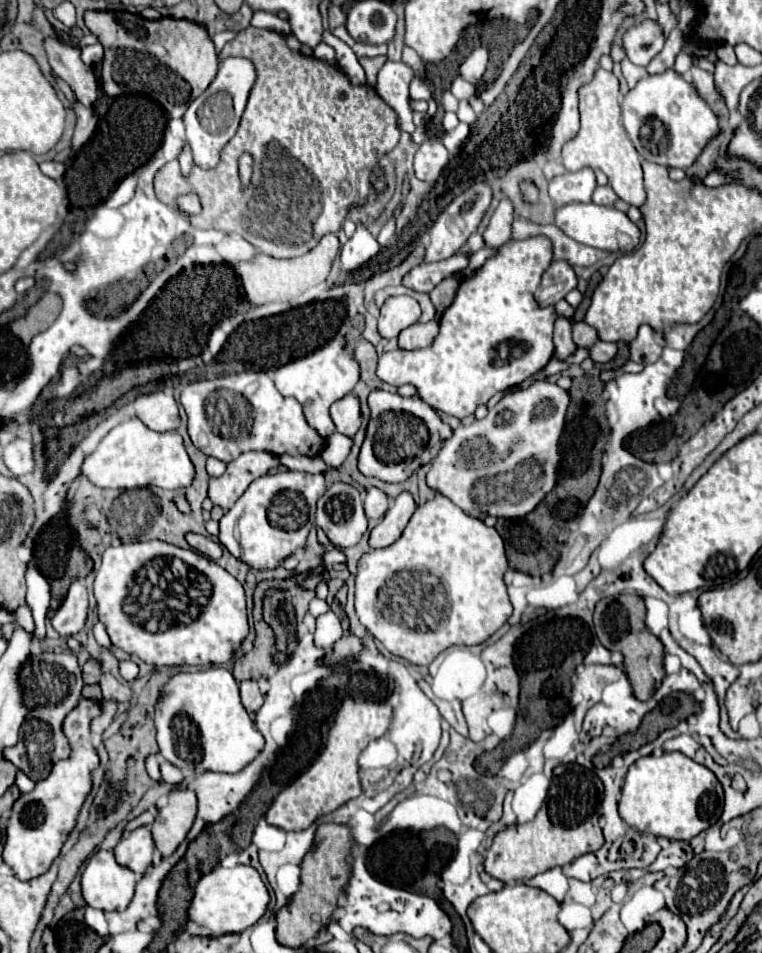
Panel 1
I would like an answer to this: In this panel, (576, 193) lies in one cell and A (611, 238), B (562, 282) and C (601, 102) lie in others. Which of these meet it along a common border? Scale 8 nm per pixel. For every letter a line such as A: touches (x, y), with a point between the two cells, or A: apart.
A: touches (573, 202)
B: apart
C: touches (582, 168)

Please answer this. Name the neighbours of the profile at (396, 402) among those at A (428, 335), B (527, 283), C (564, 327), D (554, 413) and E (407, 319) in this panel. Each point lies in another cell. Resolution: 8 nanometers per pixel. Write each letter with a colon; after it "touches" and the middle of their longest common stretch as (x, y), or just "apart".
A: apart
B: touches (426, 402)
C: apart
D: touches (440, 447)
E: apart

